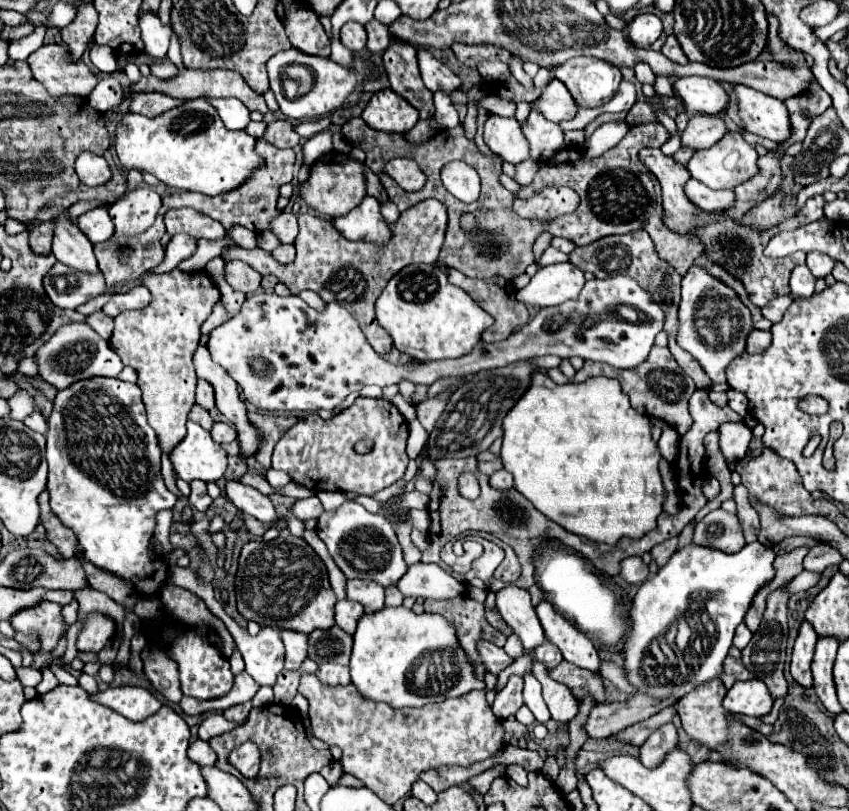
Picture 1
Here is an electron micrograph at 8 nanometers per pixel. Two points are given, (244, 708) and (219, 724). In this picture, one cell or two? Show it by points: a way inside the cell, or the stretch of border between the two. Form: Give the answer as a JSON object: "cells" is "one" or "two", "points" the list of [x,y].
{"cells":"two","points":[[223,713],[224,717],[231,722],[240,723],[248,718]]}

